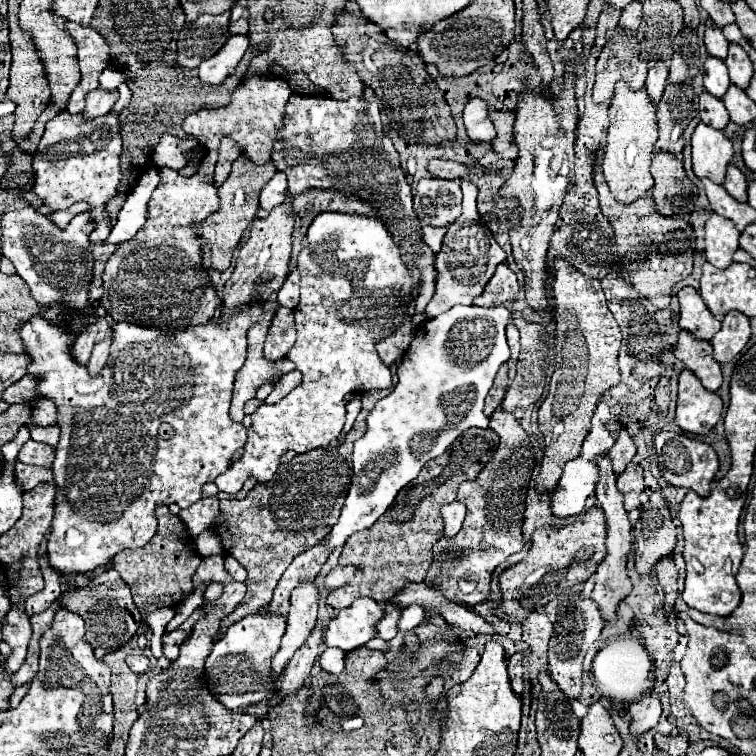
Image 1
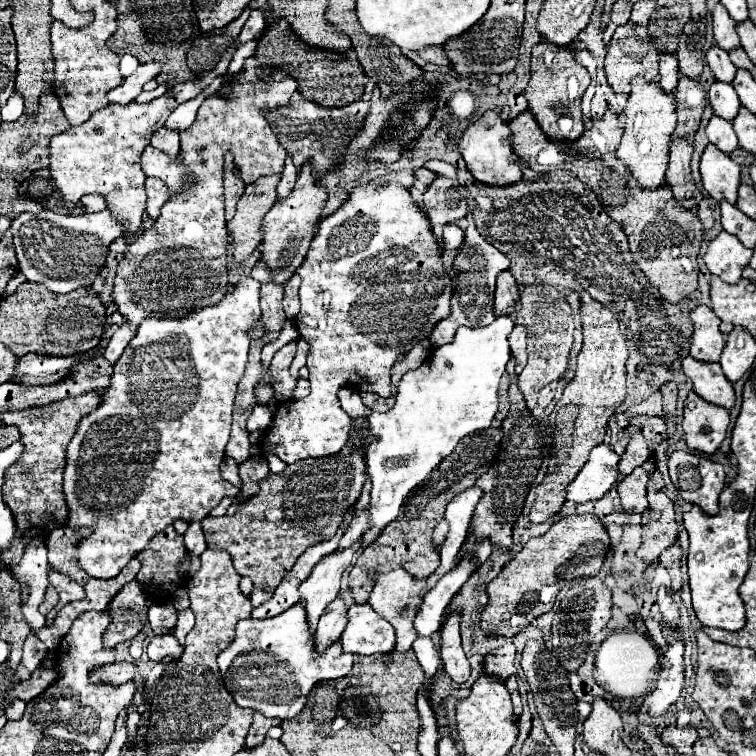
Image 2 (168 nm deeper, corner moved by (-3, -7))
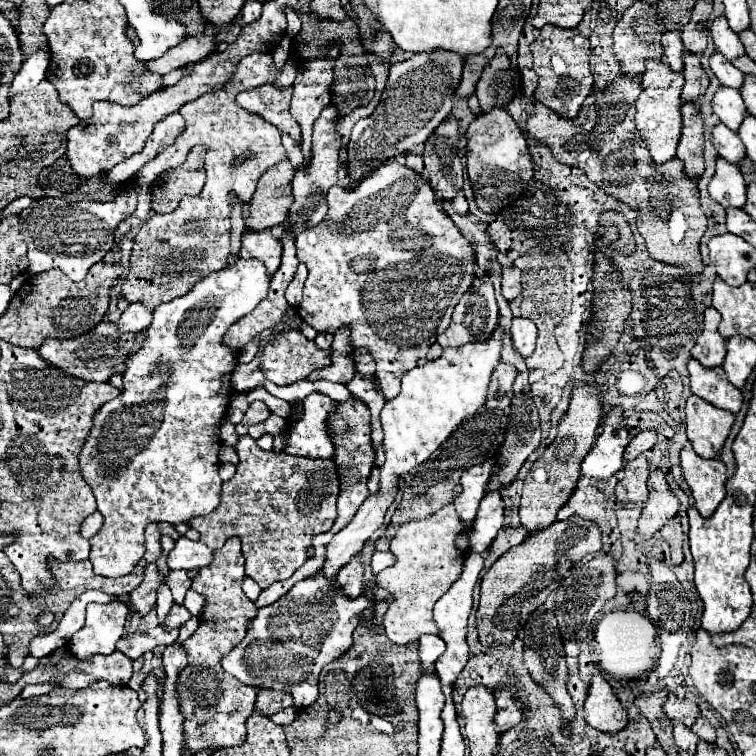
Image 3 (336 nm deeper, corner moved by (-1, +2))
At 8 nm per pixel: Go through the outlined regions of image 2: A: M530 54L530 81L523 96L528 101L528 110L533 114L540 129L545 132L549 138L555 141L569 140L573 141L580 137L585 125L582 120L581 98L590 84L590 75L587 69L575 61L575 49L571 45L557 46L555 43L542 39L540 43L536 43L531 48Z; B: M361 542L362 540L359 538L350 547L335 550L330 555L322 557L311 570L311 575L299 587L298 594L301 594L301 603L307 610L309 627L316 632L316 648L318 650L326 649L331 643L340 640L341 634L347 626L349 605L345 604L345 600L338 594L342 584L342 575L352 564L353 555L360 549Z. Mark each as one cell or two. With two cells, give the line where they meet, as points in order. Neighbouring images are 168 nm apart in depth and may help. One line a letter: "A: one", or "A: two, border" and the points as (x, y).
A: one
B: two, border (338, 596), (322, 611), (315, 630)

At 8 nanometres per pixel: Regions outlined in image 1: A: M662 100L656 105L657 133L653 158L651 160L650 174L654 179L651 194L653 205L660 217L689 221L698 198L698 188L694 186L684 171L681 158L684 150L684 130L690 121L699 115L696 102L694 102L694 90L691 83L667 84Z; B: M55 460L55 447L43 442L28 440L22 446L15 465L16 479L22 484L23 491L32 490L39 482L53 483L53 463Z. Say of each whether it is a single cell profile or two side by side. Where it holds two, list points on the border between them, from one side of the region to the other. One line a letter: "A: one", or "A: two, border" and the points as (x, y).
A: two, border (654, 154), (666, 151), (680, 157)
B: two, border (17, 461), (35, 466), (52, 467)

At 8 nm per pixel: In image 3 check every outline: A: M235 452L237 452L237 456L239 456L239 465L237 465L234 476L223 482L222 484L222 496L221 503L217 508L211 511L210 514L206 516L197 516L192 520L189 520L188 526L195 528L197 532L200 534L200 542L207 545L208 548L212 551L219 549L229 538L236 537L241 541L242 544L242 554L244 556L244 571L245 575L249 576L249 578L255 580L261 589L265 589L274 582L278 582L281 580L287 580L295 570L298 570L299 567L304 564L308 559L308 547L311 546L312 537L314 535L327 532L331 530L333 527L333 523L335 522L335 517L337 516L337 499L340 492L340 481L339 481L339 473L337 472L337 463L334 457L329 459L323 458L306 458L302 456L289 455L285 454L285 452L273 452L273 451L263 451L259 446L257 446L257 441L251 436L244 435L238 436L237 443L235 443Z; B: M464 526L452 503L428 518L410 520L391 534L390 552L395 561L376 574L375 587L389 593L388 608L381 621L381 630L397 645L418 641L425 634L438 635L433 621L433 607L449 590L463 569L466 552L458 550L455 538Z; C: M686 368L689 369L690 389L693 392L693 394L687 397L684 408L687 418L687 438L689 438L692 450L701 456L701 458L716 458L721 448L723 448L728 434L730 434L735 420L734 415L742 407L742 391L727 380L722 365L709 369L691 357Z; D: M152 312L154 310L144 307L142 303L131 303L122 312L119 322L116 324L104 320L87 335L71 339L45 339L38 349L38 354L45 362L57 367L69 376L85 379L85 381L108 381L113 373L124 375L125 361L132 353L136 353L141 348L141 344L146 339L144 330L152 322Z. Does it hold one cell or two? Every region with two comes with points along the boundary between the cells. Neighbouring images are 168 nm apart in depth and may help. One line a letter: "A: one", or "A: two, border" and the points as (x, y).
A: one
B: one
C: two, border (693, 394), (714, 405), (734, 414)
D: two, border (116, 324), (116, 327), (123, 333), (135, 332), (137, 330), (143, 331)

